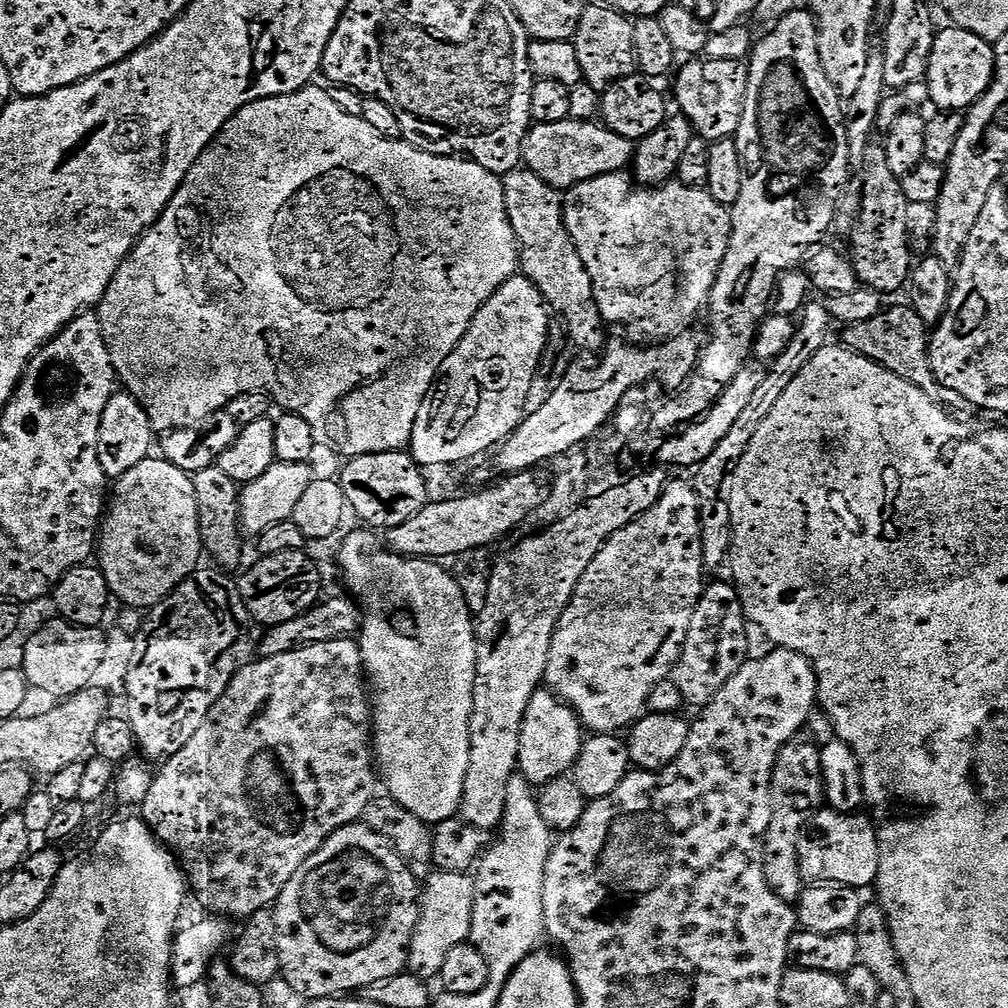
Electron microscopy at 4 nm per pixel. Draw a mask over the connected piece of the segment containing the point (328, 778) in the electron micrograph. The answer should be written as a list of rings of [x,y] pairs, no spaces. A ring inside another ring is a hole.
[[[355,639],[314,642],[277,656],[256,658],[253,664],[244,664],[238,668],[222,698],[214,702],[204,716],[204,724],[193,734],[190,742],[159,765],[160,773],[153,775],[149,793],[139,805],[139,815],[157,840],[178,857],[179,863],[186,869],[191,891],[197,897],[207,892],[276,892],[280,896],[286,882],[294,878],[298,866],[309,863],[335,832],[339,833],[347,824],[355,824],[363,817],[364,808],[370,799],[370,792],[364,787],[371,782],[372,772],[374,776],[374,760],[370,755],[371,728],[370,696],[366,691],[366,676],[362,671],[360,650]]]

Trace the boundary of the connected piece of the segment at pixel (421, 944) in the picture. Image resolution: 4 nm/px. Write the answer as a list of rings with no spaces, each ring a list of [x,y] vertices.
[[[436,870],[423,881],[422,895],[418,900],[420,917],[408,947],[406,968],[409,973],[425,982],[435,981],[439,977],[450,950],[469,939],[475,900],[473,877],[463,872]]]

